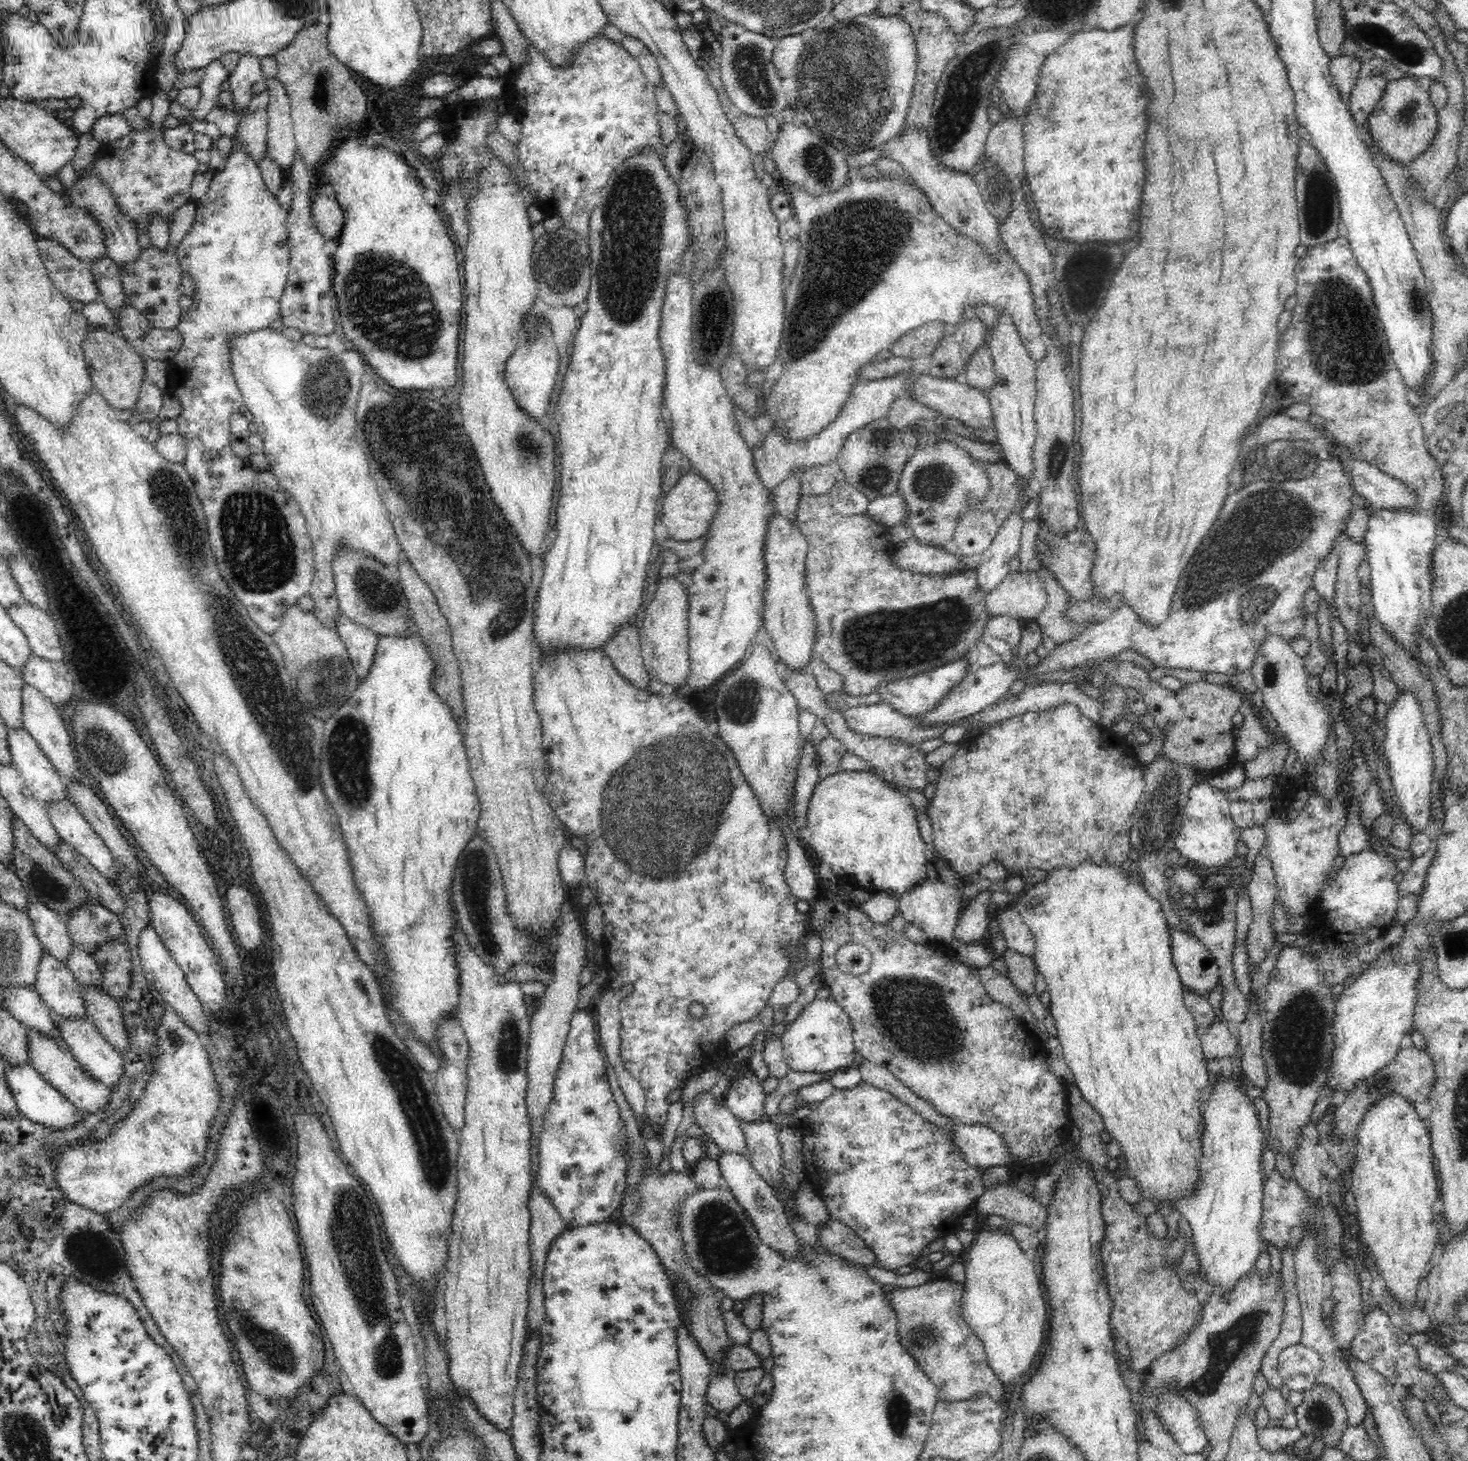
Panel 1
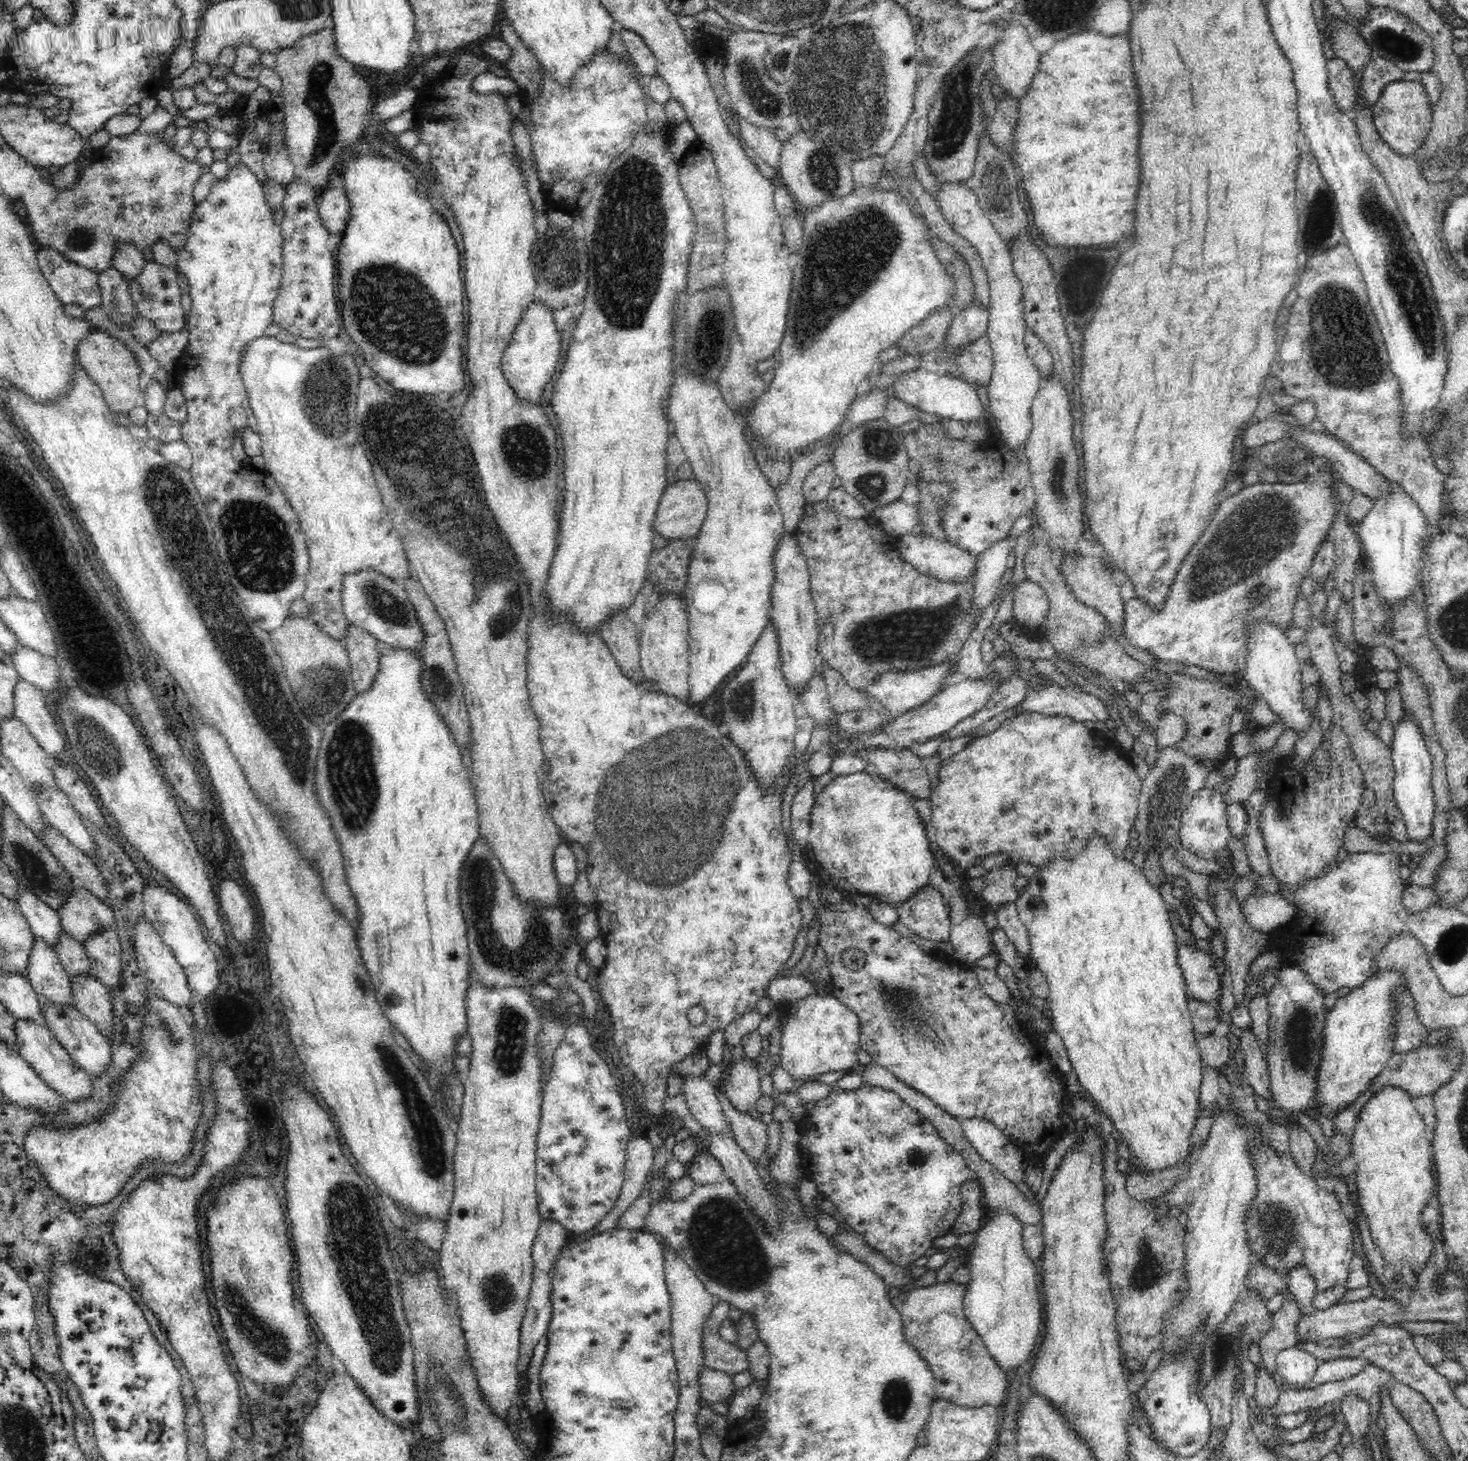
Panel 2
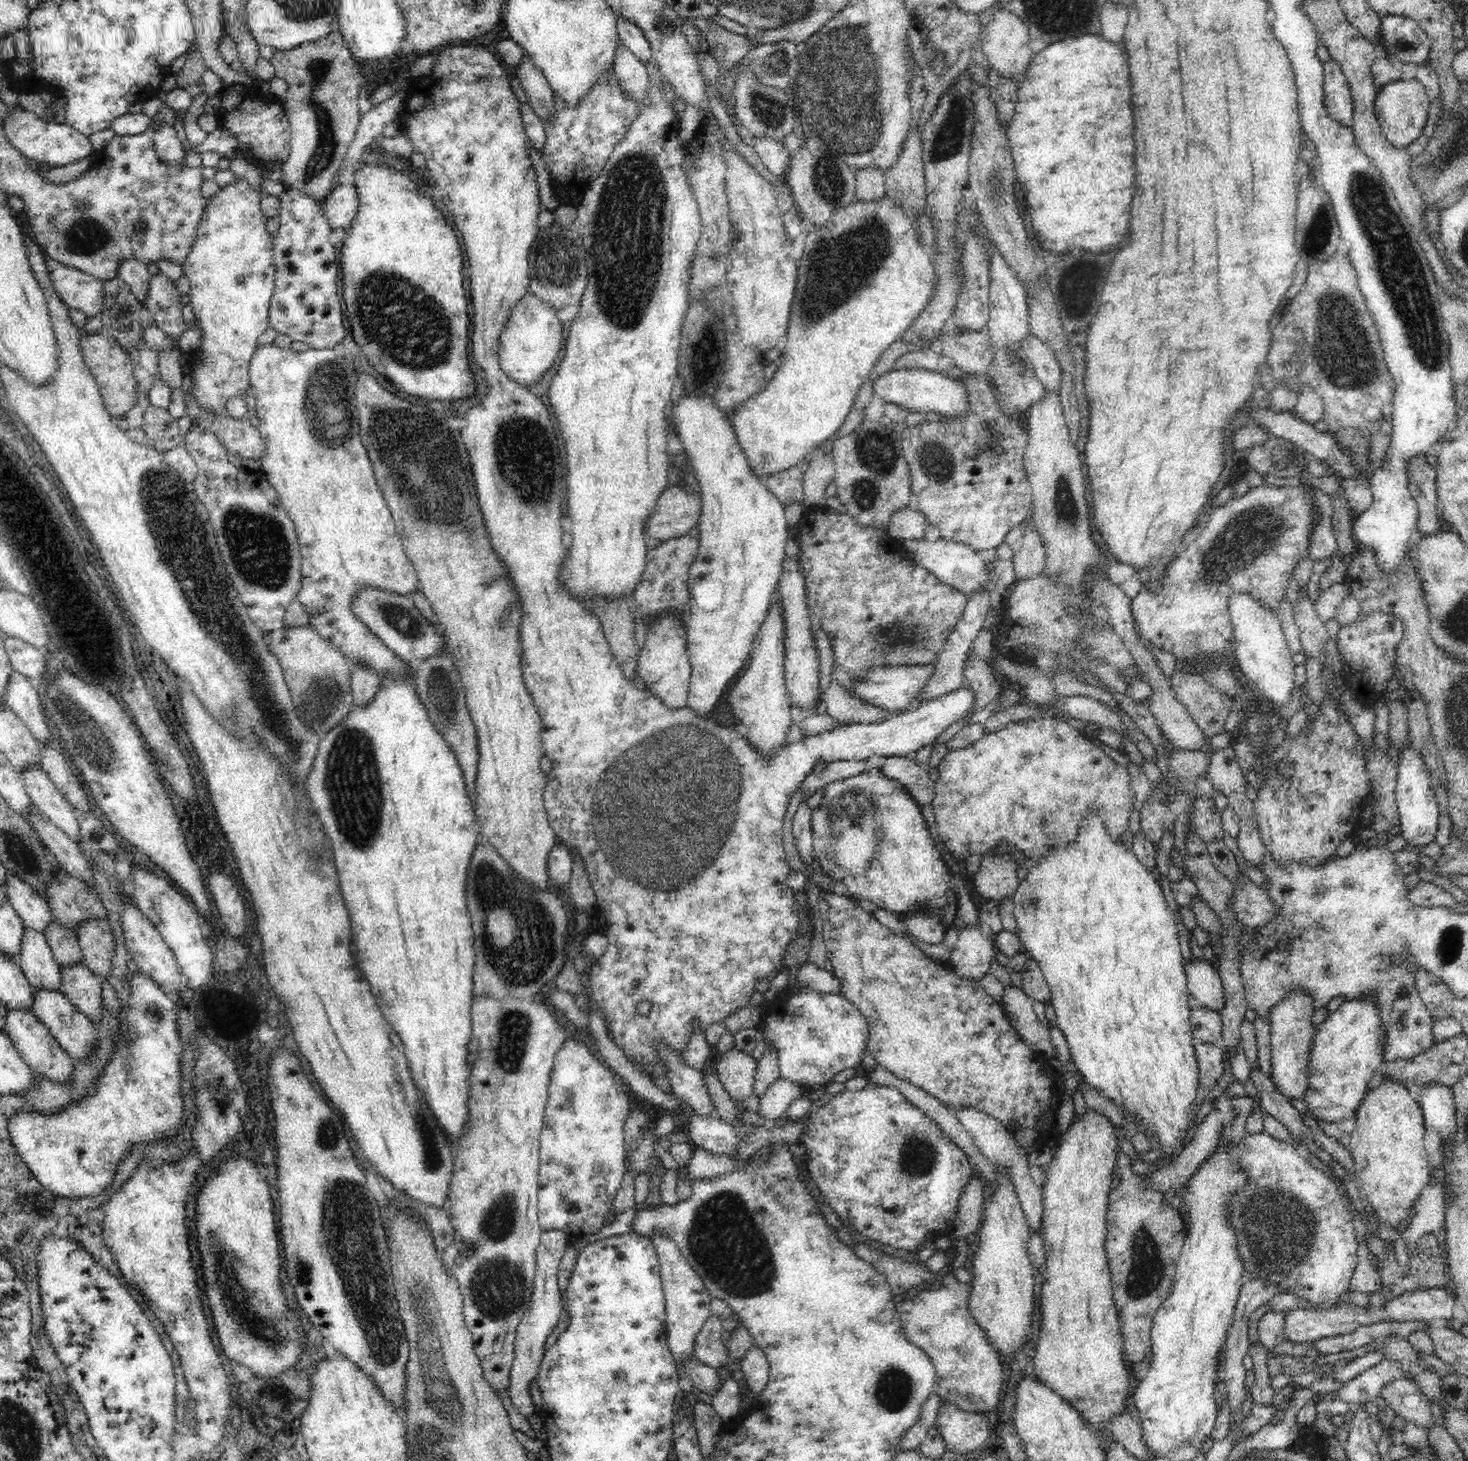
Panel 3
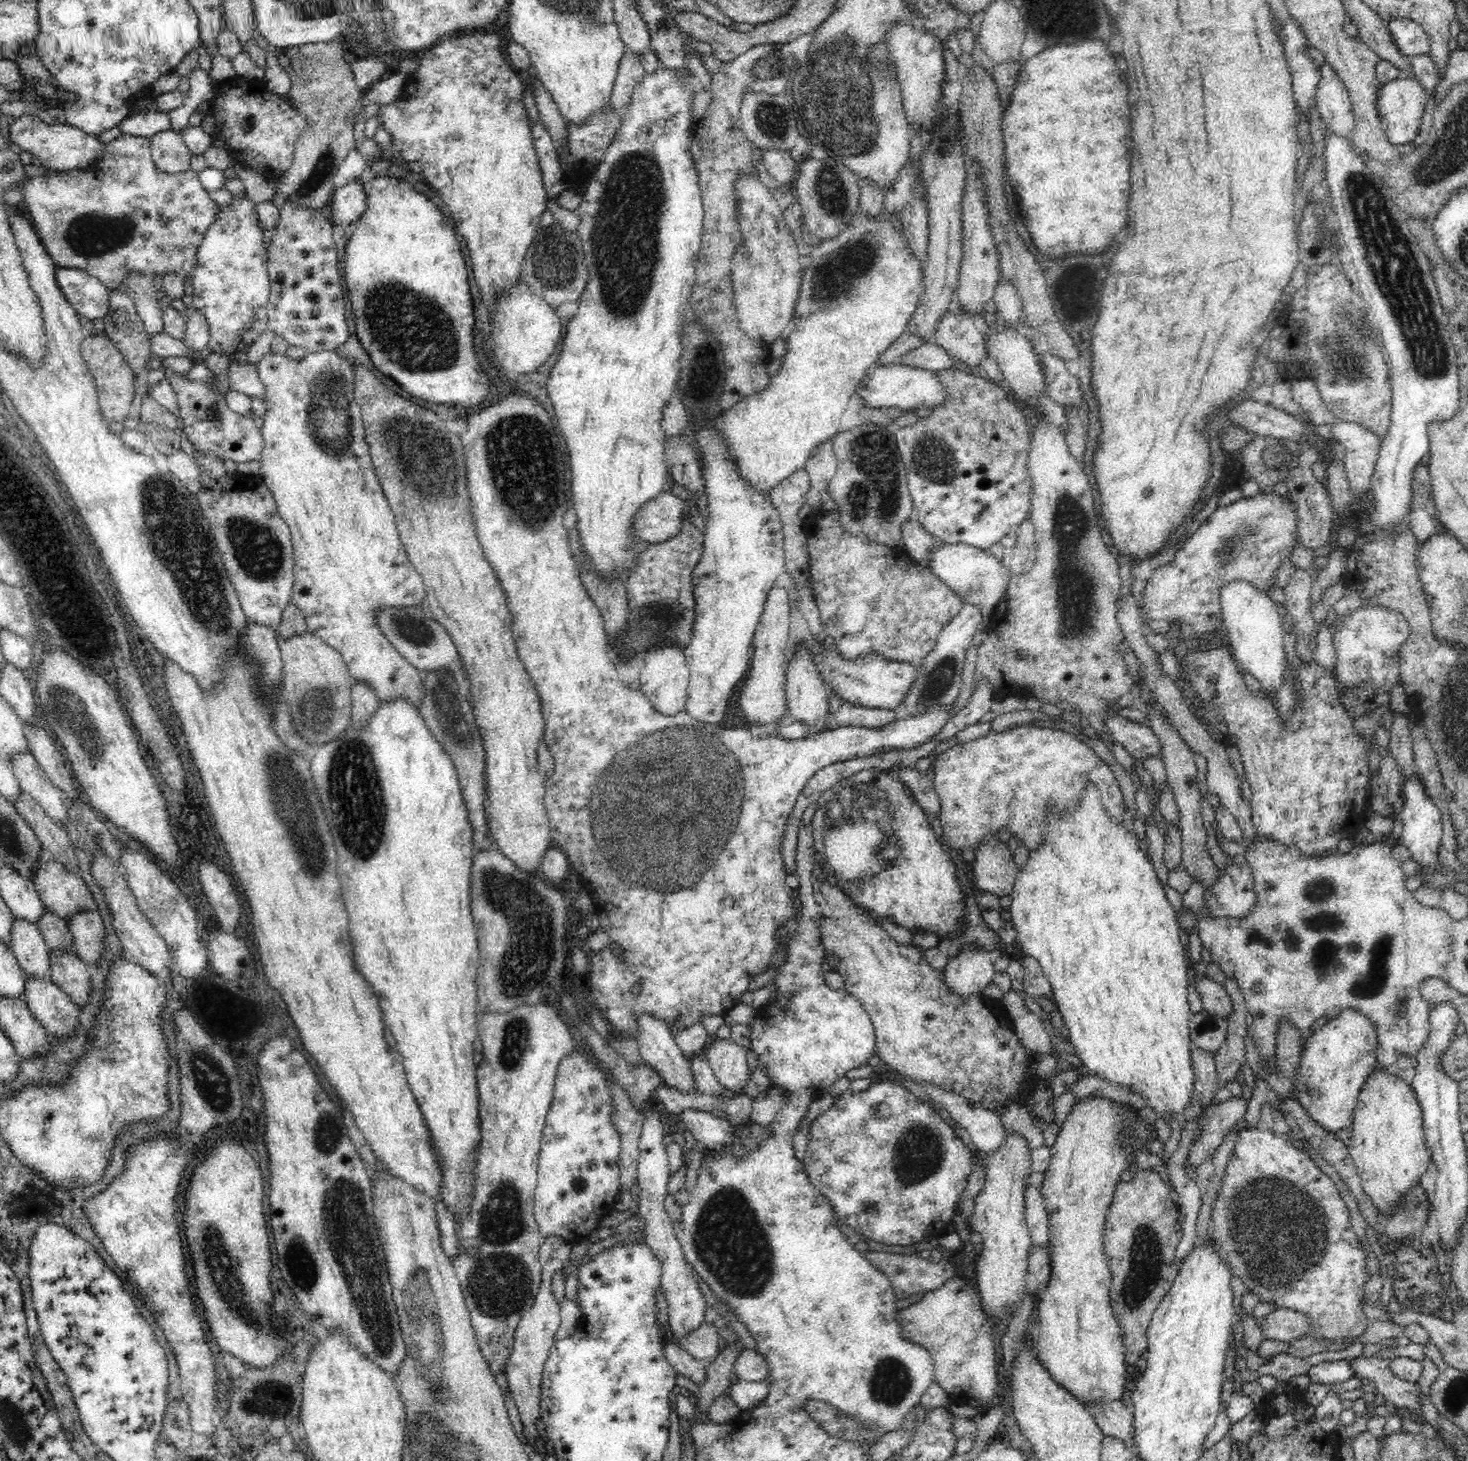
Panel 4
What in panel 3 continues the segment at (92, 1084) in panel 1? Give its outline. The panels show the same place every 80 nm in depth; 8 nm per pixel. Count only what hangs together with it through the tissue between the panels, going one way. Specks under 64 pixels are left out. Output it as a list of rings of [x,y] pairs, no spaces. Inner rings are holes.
[[[7,1009],[6,1022],[4,1022],[4,1031],[16,1047],[19,1055],[24,1062],[39,1076],[47,1076],[59,1084],[68,1084],[72,1080],[74,1066],[72,1059],[66,1055],[66,1051],[56,1042],[52,1033],[45,1024],[32,1011],[12,1011]]]

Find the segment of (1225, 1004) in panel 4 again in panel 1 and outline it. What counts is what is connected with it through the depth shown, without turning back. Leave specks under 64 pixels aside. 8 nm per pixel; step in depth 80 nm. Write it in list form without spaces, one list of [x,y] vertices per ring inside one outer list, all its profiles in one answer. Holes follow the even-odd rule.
[[[1170,925],[1167,931],[1170,935],[1172,960],[1184,988],[1208,996],[1217,986],[1220,976],[1219,966],[1209,948],[1184,928],[1180,931]]]

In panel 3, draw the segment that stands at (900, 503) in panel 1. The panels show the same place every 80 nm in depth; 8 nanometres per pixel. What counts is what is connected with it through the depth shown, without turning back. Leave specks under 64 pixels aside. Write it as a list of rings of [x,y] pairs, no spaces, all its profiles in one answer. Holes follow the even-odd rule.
[[[904,507],[890,515],[885,531],[893,539],[924,539],[927,531],[926,518],[920,511]]]

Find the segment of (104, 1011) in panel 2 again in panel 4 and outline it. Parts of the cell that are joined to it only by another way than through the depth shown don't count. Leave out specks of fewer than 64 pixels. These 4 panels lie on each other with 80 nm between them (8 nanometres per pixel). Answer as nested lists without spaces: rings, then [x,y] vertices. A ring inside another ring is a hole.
[[[72,950],[70,952],[51,952],[50,979],[80,1008],[89,1004],[92,992],[90,972],[92,966],[87,965]]]

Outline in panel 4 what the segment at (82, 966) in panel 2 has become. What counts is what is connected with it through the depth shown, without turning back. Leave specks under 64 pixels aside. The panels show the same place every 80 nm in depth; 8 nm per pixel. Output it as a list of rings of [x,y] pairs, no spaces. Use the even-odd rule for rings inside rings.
[[[45,909],[42,918],[36,924],[51,952],[70,952],[73,950],[72,933],[70,933],[65,920]]]

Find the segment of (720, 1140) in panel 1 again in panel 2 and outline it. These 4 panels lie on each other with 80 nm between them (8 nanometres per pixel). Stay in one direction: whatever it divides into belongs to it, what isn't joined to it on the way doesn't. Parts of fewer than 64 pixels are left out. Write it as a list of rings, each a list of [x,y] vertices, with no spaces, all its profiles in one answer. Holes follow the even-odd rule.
[[[684,1074],[681,1093],[685,1095],[689,1111],[698,1120],[700,1126],[713,1134],[734,1137],[734,1131],[726,1121],[722,1103],[716,1097],[716,1086],[710,1083],[704,1074],[700,1076]]]

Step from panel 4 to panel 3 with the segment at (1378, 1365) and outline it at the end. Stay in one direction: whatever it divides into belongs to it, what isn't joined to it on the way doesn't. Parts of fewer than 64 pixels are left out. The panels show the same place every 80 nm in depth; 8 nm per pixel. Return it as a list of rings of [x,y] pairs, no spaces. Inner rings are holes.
[[[1407,1378],[1384,1384],[1379,1400],[1389,1405],[1400,1418],[1407,1420],[1407,1424],[1413,1423],[1420,1428],[1432,1428],[1437,1424],[1428,1397]]]

